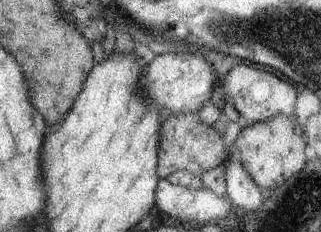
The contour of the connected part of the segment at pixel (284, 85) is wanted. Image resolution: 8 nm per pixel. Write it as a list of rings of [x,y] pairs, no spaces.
[[[242,63],[228,70],[224,76],[219,76],[218,80],[223,94],[226,96],[226,103],[231,103],[238,114],[245,119],[251,119],[253,122],[264,122],[276,116],[276,114],[286,114],[286,116],[296,115],[296,96],[298,90],[286,80],[281,80],[270,72],[258,70]]]

